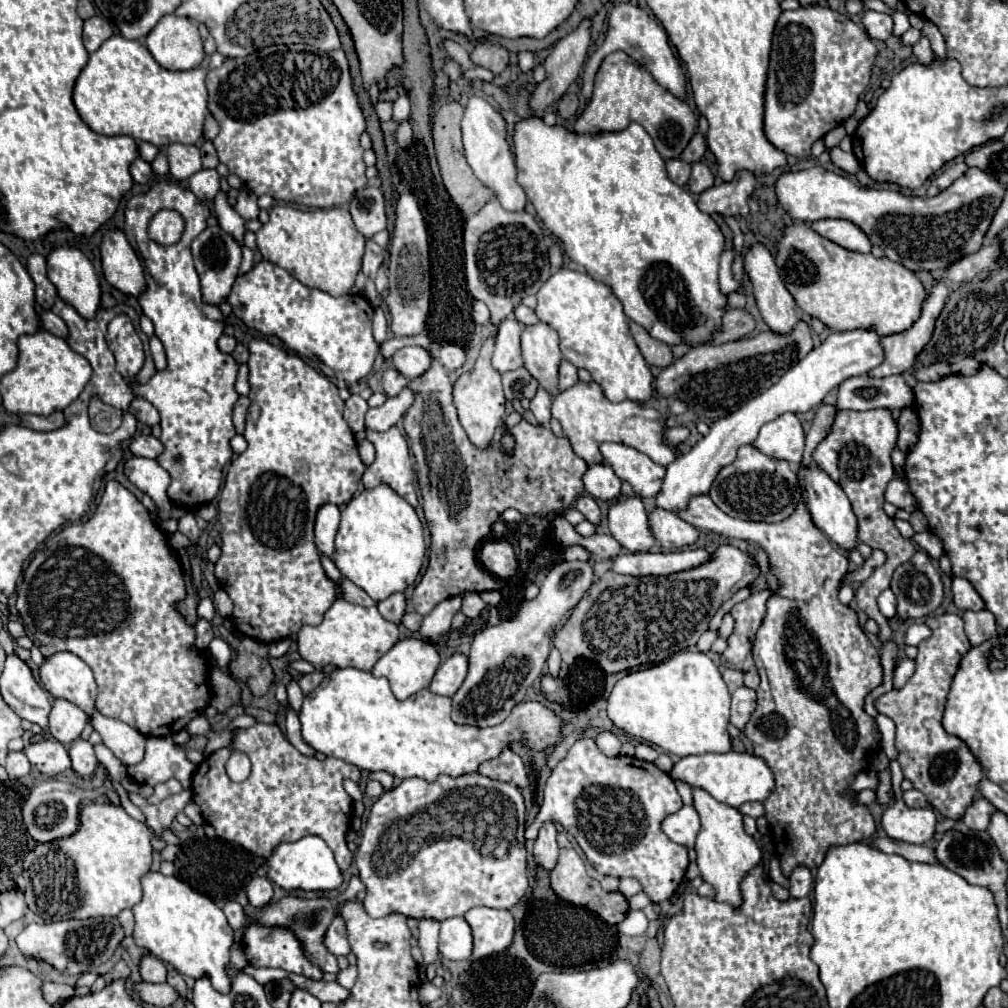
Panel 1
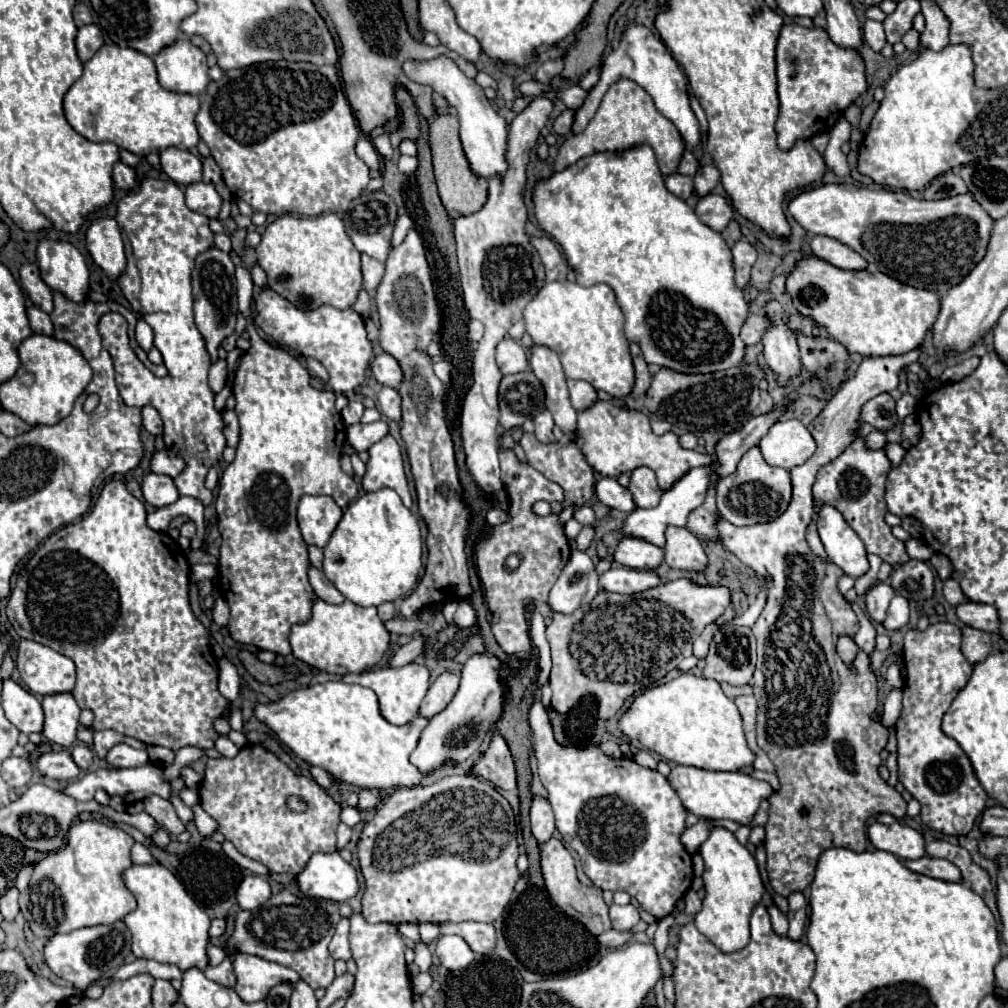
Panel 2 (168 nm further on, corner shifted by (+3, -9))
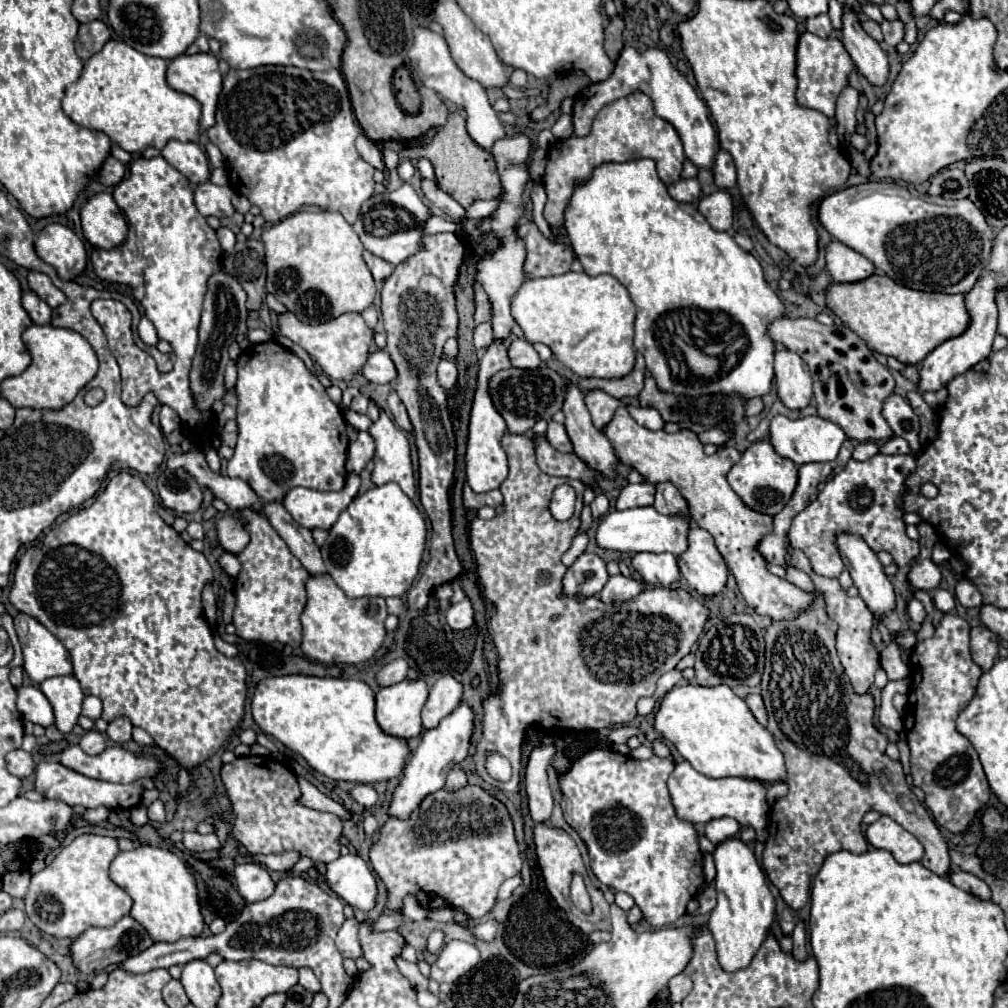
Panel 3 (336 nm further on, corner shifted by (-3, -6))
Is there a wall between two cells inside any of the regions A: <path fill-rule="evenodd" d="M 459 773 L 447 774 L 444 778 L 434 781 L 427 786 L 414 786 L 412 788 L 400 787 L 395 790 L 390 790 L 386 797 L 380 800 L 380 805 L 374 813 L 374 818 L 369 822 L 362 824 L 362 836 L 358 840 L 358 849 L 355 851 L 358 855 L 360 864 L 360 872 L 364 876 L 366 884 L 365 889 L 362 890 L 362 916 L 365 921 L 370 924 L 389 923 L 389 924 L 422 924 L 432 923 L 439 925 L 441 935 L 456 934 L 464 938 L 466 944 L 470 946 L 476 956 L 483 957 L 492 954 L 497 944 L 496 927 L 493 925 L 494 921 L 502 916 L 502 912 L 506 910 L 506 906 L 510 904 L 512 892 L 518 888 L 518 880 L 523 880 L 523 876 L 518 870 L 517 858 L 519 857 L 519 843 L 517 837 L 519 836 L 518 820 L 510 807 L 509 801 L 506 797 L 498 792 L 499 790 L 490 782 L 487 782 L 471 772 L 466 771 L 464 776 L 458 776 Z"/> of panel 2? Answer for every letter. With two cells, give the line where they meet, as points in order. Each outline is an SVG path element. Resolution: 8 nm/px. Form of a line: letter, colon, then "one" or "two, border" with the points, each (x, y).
A: two, border (492, 923), (467, 920), (444, 922), (439, 925)

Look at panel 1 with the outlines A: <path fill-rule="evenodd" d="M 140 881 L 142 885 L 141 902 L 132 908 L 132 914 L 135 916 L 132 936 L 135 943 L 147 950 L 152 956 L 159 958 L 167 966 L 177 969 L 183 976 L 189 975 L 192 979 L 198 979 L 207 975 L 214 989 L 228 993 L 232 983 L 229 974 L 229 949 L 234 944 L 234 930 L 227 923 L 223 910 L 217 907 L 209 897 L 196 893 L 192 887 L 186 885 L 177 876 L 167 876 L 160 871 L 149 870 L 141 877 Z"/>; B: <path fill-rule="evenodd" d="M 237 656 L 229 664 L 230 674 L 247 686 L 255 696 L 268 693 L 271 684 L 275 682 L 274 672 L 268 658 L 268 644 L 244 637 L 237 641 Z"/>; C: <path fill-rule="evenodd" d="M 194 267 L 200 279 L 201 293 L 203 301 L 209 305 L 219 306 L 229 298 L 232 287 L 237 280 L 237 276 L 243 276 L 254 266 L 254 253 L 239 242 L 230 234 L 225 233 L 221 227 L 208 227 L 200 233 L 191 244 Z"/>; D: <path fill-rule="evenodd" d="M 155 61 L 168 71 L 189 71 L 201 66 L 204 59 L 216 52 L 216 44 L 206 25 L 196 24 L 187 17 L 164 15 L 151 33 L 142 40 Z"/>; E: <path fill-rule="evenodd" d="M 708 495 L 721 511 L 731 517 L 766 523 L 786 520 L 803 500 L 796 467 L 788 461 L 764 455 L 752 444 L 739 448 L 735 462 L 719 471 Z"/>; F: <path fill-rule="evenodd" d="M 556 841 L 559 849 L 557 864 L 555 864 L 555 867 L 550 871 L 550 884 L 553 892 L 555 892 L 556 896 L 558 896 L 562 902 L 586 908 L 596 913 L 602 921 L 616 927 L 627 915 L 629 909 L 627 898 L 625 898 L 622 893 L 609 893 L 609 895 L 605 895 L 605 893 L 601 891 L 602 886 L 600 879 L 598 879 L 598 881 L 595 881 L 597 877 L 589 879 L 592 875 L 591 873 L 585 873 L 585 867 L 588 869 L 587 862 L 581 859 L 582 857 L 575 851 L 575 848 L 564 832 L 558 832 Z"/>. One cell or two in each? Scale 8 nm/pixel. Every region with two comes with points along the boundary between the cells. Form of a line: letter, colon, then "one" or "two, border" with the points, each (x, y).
A: one
B: one
C: two, border (241, 247), (240, 261), (238, 275)
D: two, border (198, 24), (198, 33), (207, 57)
E: one
F: one

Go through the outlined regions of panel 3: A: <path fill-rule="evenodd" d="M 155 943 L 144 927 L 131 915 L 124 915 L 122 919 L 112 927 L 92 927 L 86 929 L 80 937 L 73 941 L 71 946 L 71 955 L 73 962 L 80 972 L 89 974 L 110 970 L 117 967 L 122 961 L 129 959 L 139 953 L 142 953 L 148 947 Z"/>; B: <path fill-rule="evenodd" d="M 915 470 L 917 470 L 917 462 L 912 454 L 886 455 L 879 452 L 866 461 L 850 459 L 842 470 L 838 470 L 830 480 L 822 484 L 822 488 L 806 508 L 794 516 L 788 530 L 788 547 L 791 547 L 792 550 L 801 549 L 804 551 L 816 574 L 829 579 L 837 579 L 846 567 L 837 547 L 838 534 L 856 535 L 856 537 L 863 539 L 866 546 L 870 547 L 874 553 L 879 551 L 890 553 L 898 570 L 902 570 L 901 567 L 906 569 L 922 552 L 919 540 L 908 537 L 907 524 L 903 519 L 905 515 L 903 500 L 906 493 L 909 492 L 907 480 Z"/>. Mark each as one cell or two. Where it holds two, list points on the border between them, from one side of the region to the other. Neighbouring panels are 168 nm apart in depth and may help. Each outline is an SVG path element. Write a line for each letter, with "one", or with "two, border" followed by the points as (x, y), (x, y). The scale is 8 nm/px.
A: one
B: one

